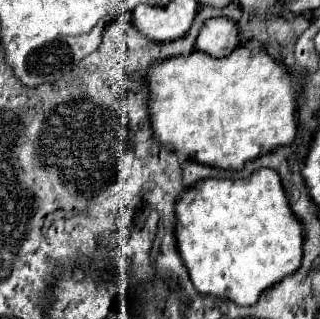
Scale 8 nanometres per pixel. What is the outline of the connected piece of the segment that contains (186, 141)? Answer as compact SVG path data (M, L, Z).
M237 47L235 53L227 57L211 57L203 51L193 51L191 55L151 63L147 83L151 91L151 127L155 137L173 151L189 153L197 163L241 171L245 163L257 159L261 151L265 155L295 139L297 99L301 97L303 83L291 77L291 73L263 47Z

